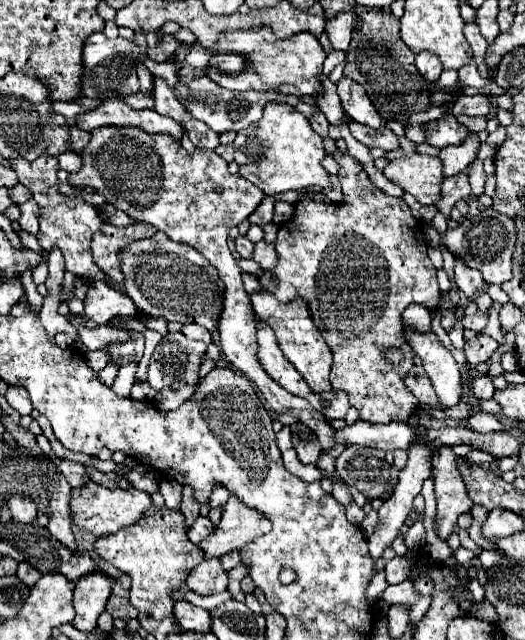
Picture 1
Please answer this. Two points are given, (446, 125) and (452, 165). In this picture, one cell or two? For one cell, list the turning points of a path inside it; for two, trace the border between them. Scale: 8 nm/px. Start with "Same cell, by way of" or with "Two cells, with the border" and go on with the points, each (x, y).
Two cells, with the border (438, 149), (447, 147), (448, 145), (459, 145), (460, 143), (463, 143), (464, 139), (468, 136), (469, 130)

